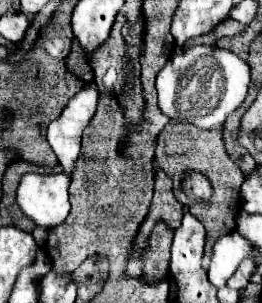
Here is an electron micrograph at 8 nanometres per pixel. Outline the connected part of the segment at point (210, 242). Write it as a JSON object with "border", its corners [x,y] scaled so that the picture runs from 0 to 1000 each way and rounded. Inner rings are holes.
{"border":[[[649,396],[641,416],[618,429],[618,442],[603,449],[595,541],[664,601],[695,594],[695,568],[702,561],[756,561],[763,574],[779,574],[809,601],[809,620],[817,620],[817,680],[756,680],[748,673],[748,719],[779,739],[786,772],[802,772],[786,785],[779,851],[771,851],[771,878],[794,884],[809,812],[817,812],[824,785],[840,772],[870,772],[870,766],[901,759],[901,700],[916,686],[916,607],[931,601],[924,561],[885,535],[885,521],[870,515],[870,502],[855,488],[847,416],[802,422],[802,429],[771,429],[771,422],[748,422],[733,409],[695,409],[695,403]]]}

